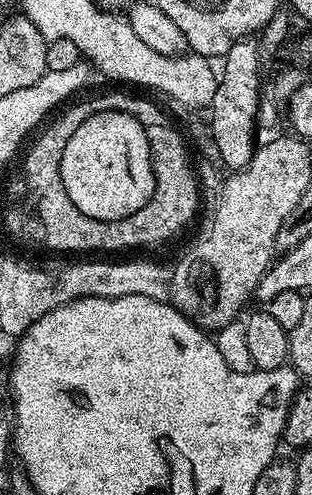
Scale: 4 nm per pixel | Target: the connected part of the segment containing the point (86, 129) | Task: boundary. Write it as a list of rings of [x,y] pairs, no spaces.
[[[97,112],[80,122],[60,158],[60,178],[68,198],[88,218],[119,220],[136,214],[154,193],[152,145],[146,127],[132,114]]]

